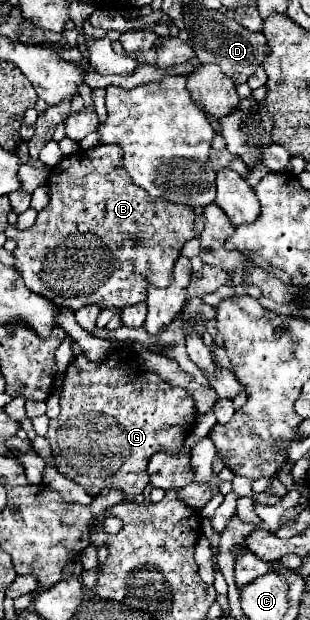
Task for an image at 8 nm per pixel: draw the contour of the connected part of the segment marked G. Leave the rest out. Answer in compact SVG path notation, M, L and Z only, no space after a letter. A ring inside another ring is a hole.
M121 348L101 362L89 362L83 354L77 356L67 372L61 394L61 414L49 422L47 440L51 444L53 460L57 470L87 488L89 496L99 496L105 490L123 492L123 500L131 502L149 484L147 462L159 450L177 452L185 436L195 428L195 402L187 390L169 386L157 374L143 372L137 368L137 352Z

